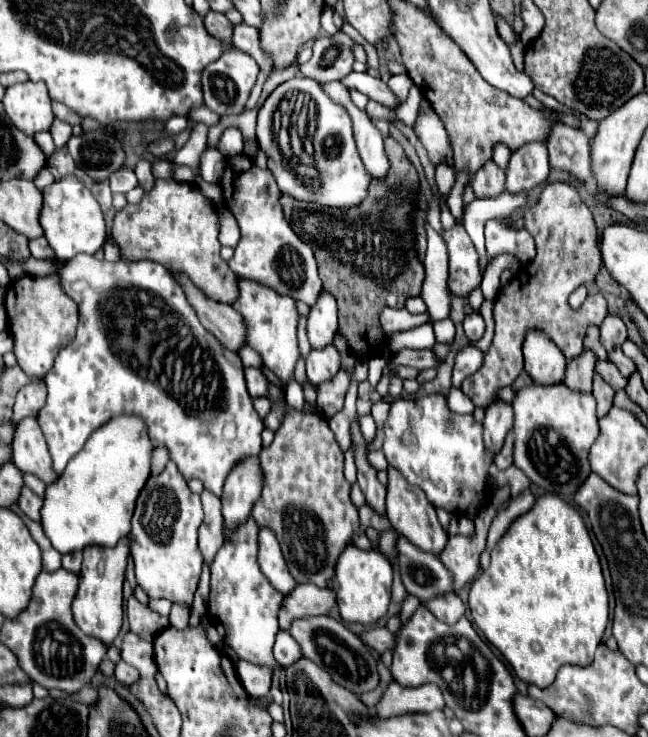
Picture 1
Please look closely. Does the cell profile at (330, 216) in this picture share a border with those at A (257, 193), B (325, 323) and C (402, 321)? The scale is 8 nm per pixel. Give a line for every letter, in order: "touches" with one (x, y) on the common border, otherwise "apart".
A: touches (301, 240)
B: touches (336, 306)
C: touches (378, 317)

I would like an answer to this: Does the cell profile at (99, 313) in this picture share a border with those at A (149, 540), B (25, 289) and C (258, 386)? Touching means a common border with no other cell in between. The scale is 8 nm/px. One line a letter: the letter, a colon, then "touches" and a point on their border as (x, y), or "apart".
A: touches (178, 469)
B: touches (77, 323)
C: touches (246, 386)

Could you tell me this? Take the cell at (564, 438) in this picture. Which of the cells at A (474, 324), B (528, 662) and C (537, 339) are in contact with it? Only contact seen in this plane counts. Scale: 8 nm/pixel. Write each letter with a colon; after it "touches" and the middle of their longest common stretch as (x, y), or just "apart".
A: apart
B: touches (553, 493)
C: touches (548, 384)

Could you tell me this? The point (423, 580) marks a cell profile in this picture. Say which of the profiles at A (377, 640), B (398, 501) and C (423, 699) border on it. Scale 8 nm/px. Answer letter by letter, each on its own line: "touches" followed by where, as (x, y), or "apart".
A: apart
B: touches (417, 547)
C: apart

